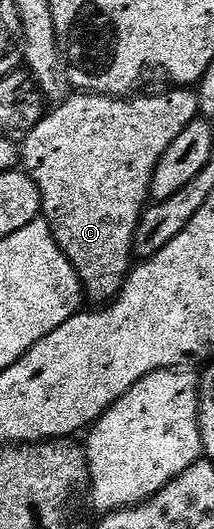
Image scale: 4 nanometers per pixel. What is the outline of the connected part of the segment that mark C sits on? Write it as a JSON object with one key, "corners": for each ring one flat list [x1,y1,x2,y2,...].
{"corners":[[173,87,168,91,166,97,133,95,128,99,78,92,50,108,24,139,23,169,41,187,43,219,53,228,55,243,67,255,71,267,75,267,84,296,97,301,93,303,112,301,125,285,135,261,133,236,151,197,155,167,187,123,198,120,197,95,192,88]]}

